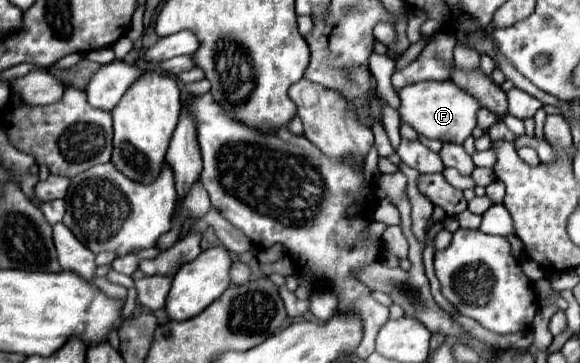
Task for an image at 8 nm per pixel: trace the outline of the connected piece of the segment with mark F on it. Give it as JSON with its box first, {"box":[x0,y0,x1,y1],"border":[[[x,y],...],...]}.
{"box":[397,81,479,143],"border":[[[425,81],[425,83],[413,83],[397,91],[401,105],[399,105],[399,117],[401,123],[411,125],[419,135],[427,139],[439,139],[443,143],[463,143],[471,131],[477,125],[477,111],[479,103],[469,97],[463,89],[459,89],[453,81]]]}

